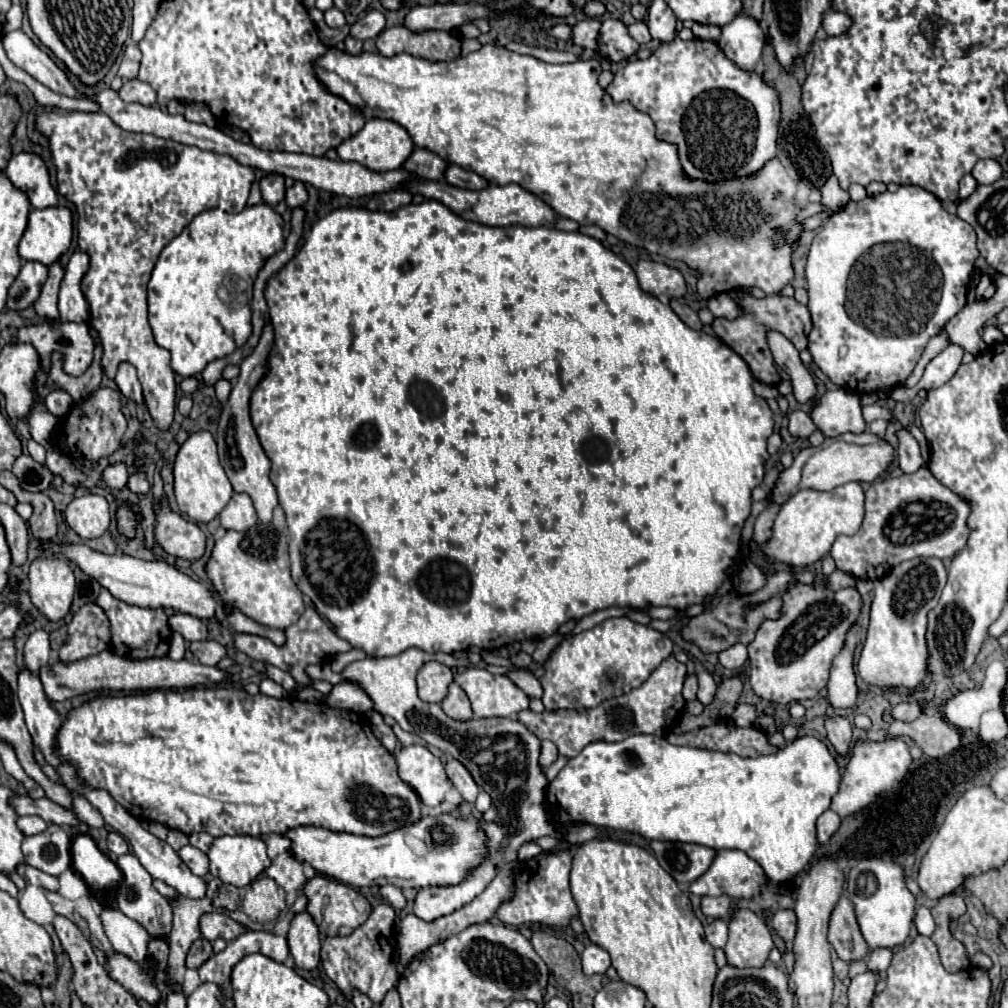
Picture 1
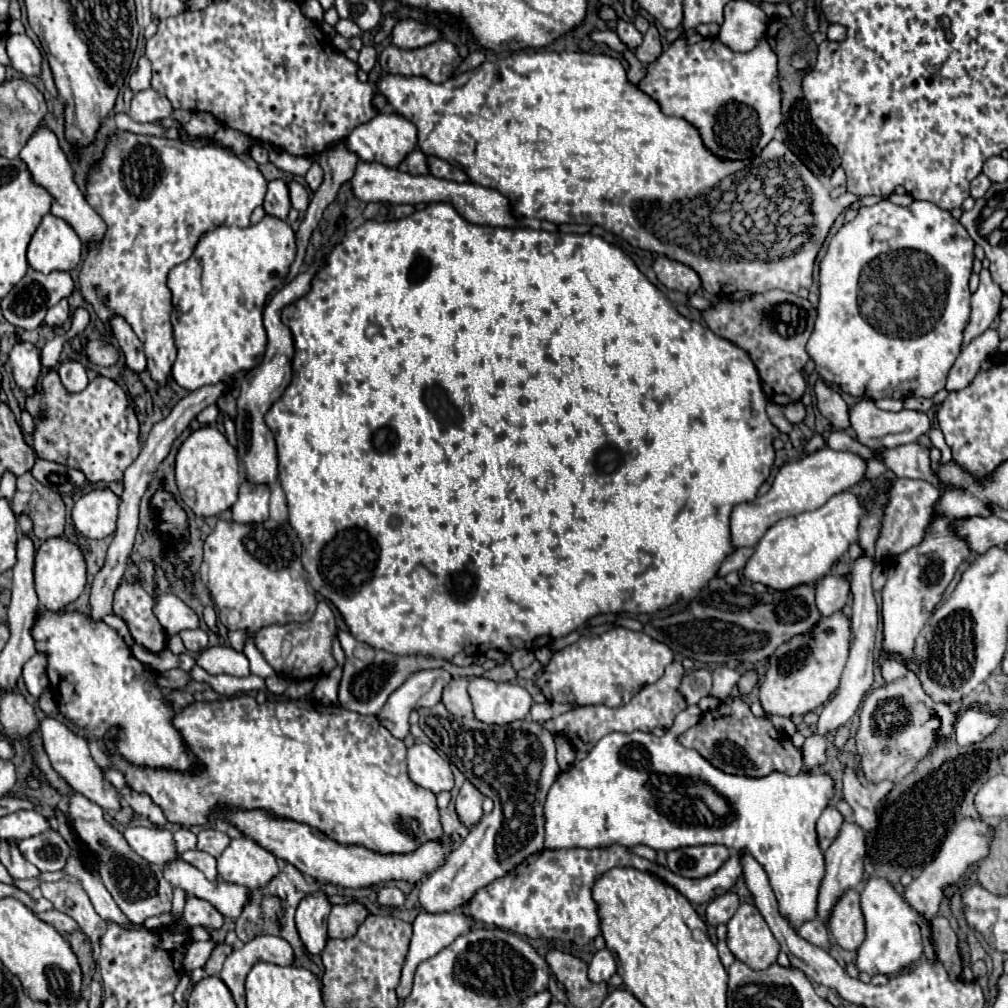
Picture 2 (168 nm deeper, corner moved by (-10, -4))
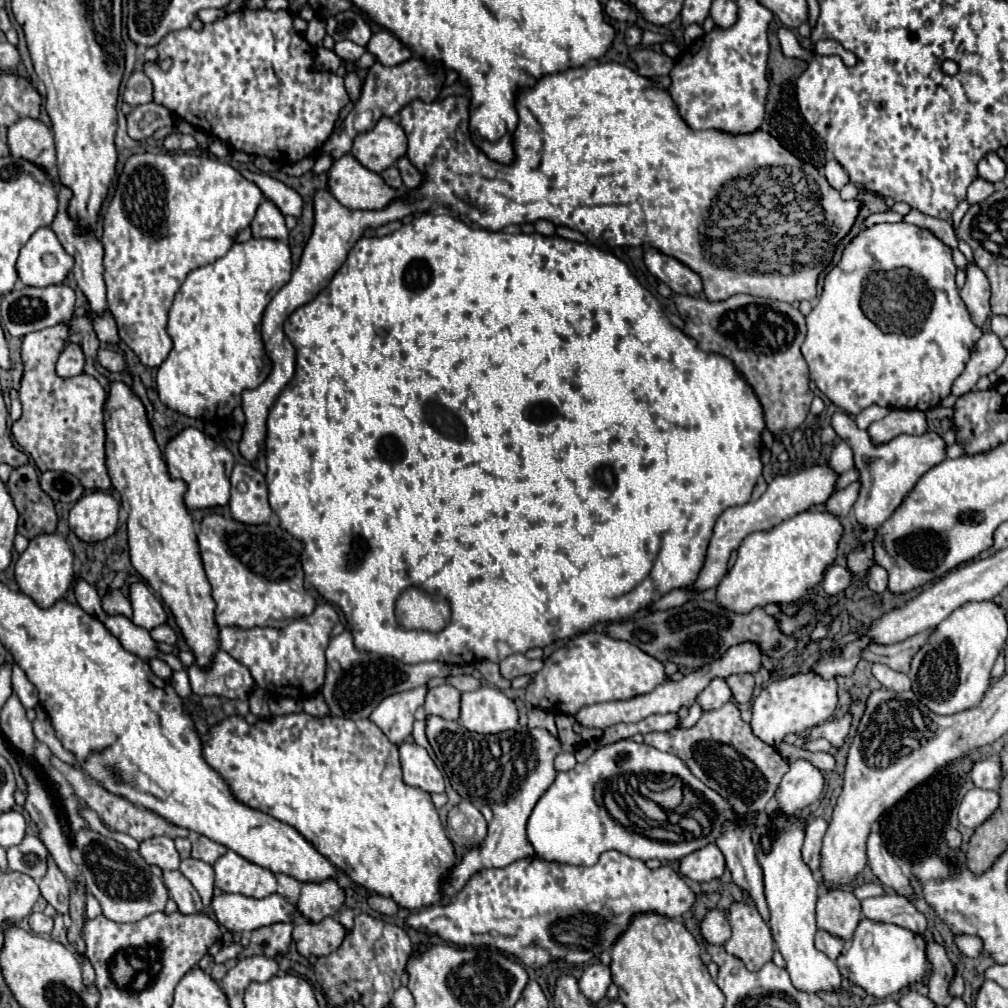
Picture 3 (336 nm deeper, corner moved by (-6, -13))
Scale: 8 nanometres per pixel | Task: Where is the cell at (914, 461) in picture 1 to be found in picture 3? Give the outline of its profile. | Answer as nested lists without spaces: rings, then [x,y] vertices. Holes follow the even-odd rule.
[[[890,410],[888,416],[872,422],[868,432],[874,442],[882,444],[898,434],[924,434],[926,426],[926,414],[920,410]]]

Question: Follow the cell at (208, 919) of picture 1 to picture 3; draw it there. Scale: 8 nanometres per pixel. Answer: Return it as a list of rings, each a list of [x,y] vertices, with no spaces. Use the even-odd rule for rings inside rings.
[[[164,870],[162,878],[170,892],[170,898],[178,904],[178,910],[182,914],[198,914],[204,910],[196,888],[182,876],[180,870]]]

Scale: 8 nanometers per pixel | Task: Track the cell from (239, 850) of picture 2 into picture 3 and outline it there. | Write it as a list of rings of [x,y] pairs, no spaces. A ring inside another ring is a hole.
[[[228,850],[214,864],[214,884],[222,892],[264,898],[276,892],[276,876],[258,864],[248,862],[240,854]]]

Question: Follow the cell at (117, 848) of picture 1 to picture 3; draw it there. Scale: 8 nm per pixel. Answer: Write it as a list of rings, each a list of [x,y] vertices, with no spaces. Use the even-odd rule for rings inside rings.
[[[156,836],[140,842],[140,856],[162,870],[176,870],[180,866],[178,850],[174,848],[174,840],[168,836]]]

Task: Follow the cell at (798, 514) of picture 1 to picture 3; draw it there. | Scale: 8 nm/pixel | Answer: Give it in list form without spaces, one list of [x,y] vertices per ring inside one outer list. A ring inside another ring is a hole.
[[[808,510],[770,530],[748,534],[738,548],[734,566],[716,588],[716,602],[740,614],[752,608],[764,608],[766,604],[798,604],[808,590],[822,582],[824,570],[836,558],[842,532],[844,528],[836,516],[824,510]]]

